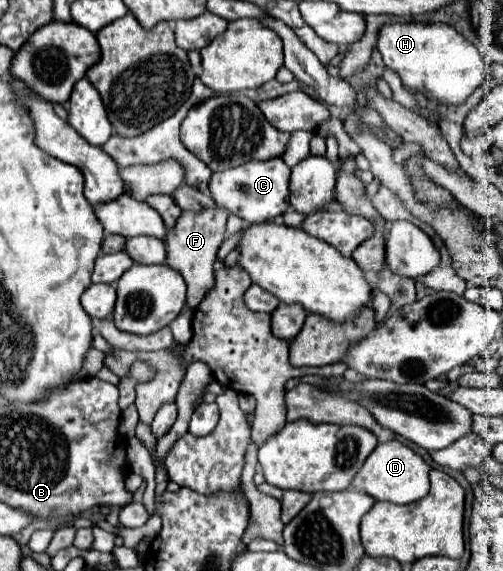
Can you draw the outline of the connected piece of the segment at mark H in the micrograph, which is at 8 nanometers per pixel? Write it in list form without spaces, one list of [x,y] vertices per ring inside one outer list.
[[[385,23],[379,31],[377,49],[385,65],[399,73],[399,77],[403,79],[403,85],[415,91],[425,91],[429,101],[457,105],[465,101],[487,77],[487,63],[485,59],[481,59],[481,53],[477,51],[477,47],[473,47],[473,43],[465,41],[461,33],[453,31],[453,27],[445,23]]]

